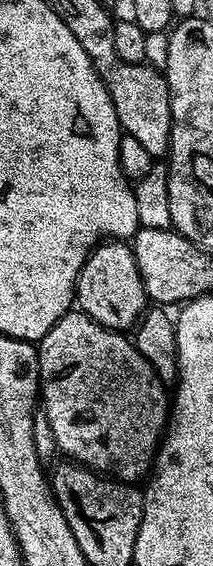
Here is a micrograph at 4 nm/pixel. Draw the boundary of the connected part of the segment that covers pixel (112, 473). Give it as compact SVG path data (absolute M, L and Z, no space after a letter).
M78 310L65 313L38 341L41 411L49 418L55 447L64 457L105 476L139 482L148 475L169 424L169 396L157 374L124 333L101 326Z

